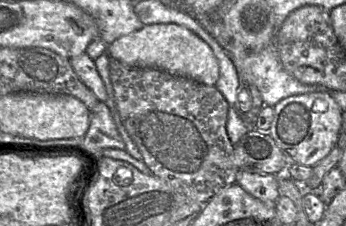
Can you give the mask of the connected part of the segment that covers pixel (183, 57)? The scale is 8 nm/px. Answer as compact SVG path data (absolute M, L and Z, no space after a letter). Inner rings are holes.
M145 25L115 40L107 52L111 58L126 65L160 68L207 86L215 86L219 78L219 63L209 45L179 25Z

